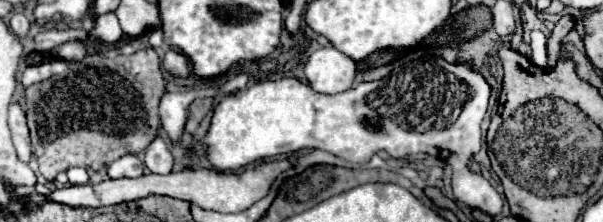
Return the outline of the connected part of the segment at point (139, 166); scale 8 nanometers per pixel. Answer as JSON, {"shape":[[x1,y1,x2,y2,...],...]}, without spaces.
{"shape":[[126,154,108,166,110,178,138,178,142,174,144,174,144,164,134,154]]}

